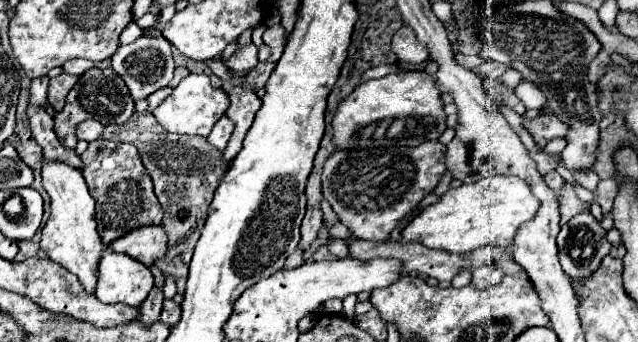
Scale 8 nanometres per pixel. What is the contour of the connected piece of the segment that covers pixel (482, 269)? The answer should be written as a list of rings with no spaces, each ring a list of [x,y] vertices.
[[[495,262],[483,264],[473,270],[473,286],[475,288],[489,288],[489,286],[501,282],[501,278],[503,278],[503,272],[497,270]]]

